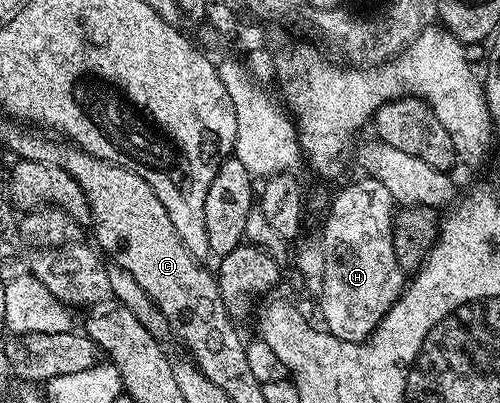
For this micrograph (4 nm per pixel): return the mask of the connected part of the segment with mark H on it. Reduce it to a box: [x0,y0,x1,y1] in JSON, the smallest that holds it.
[318,175,406,341]

